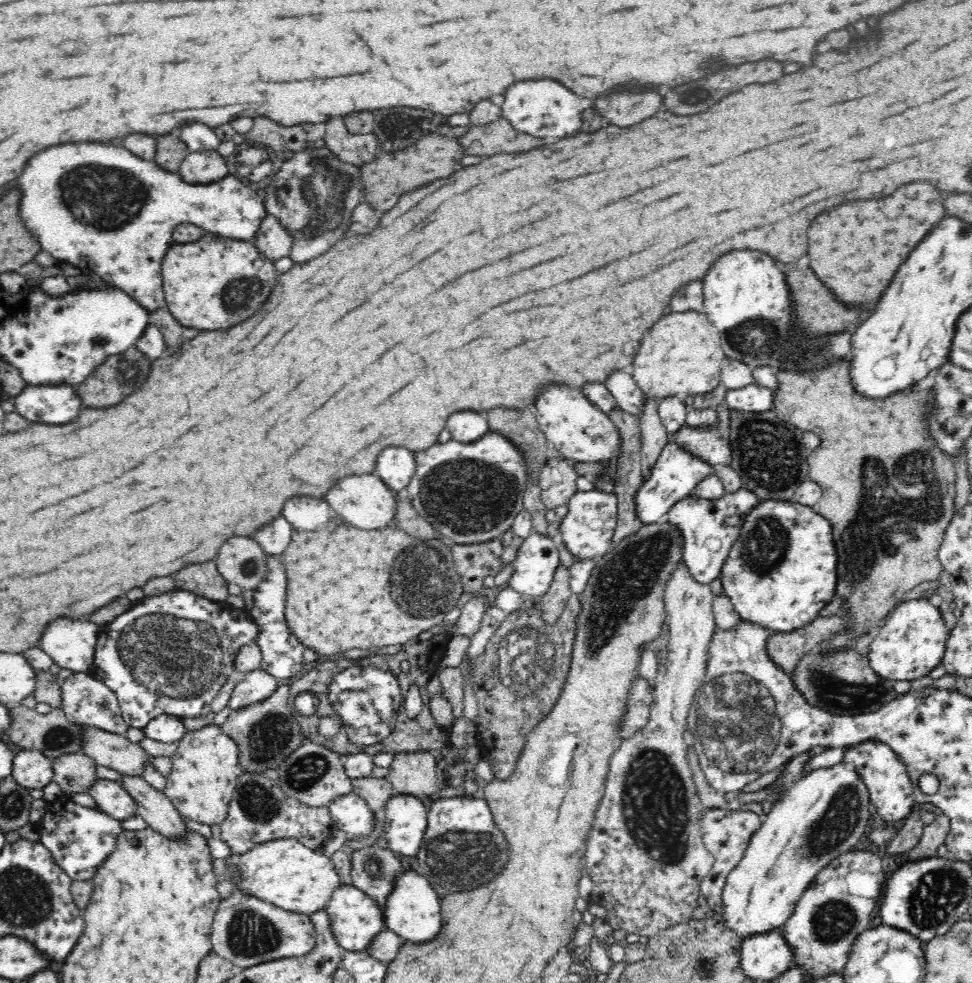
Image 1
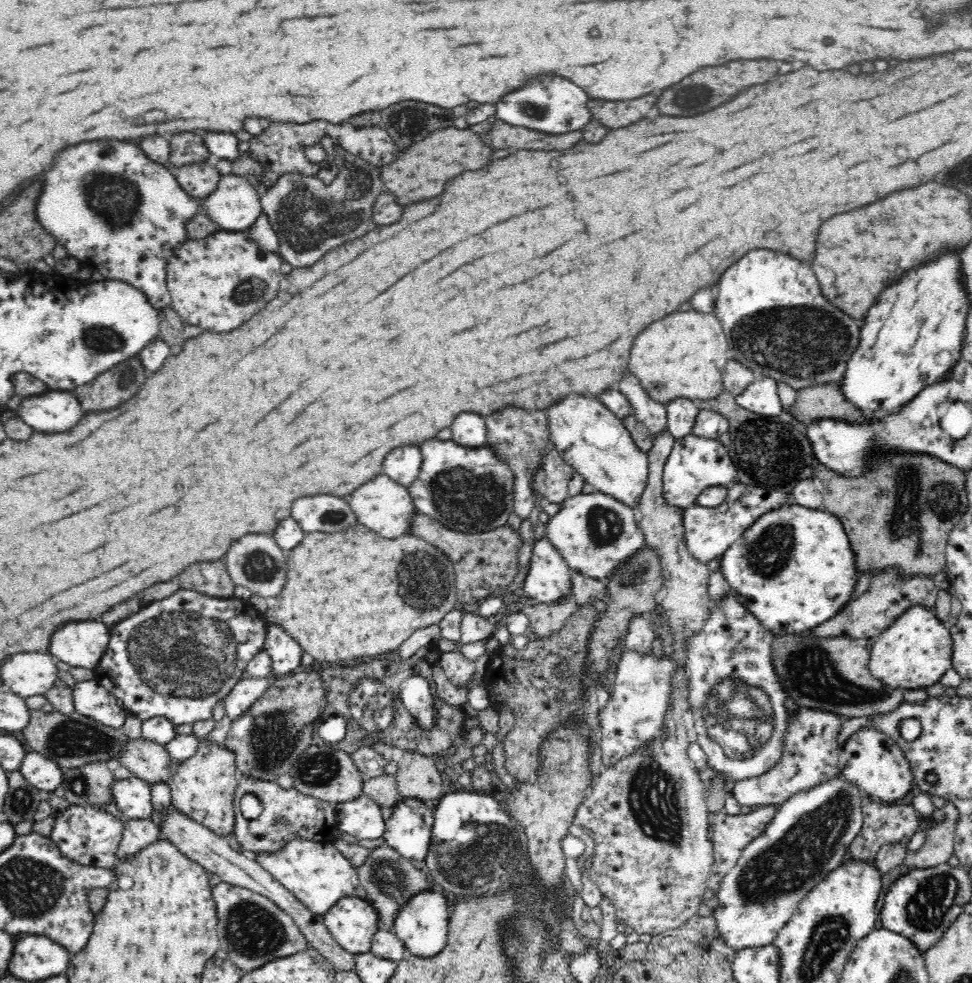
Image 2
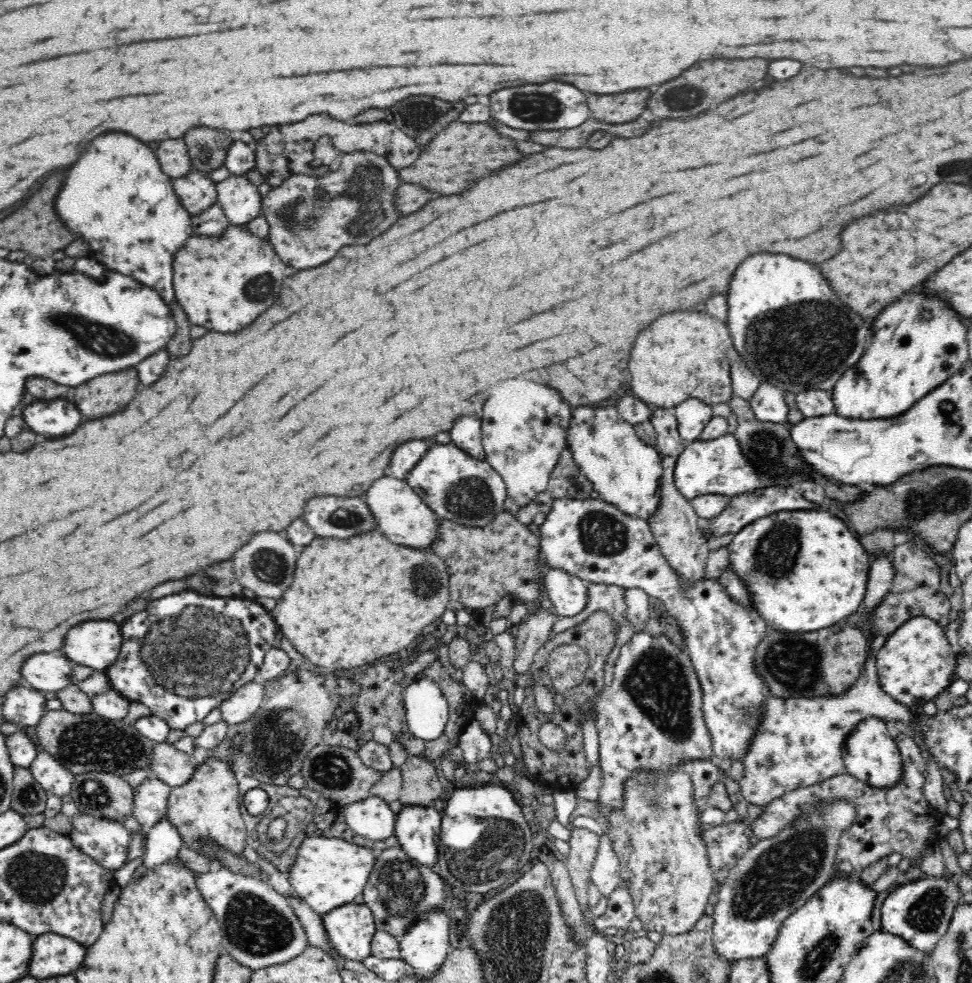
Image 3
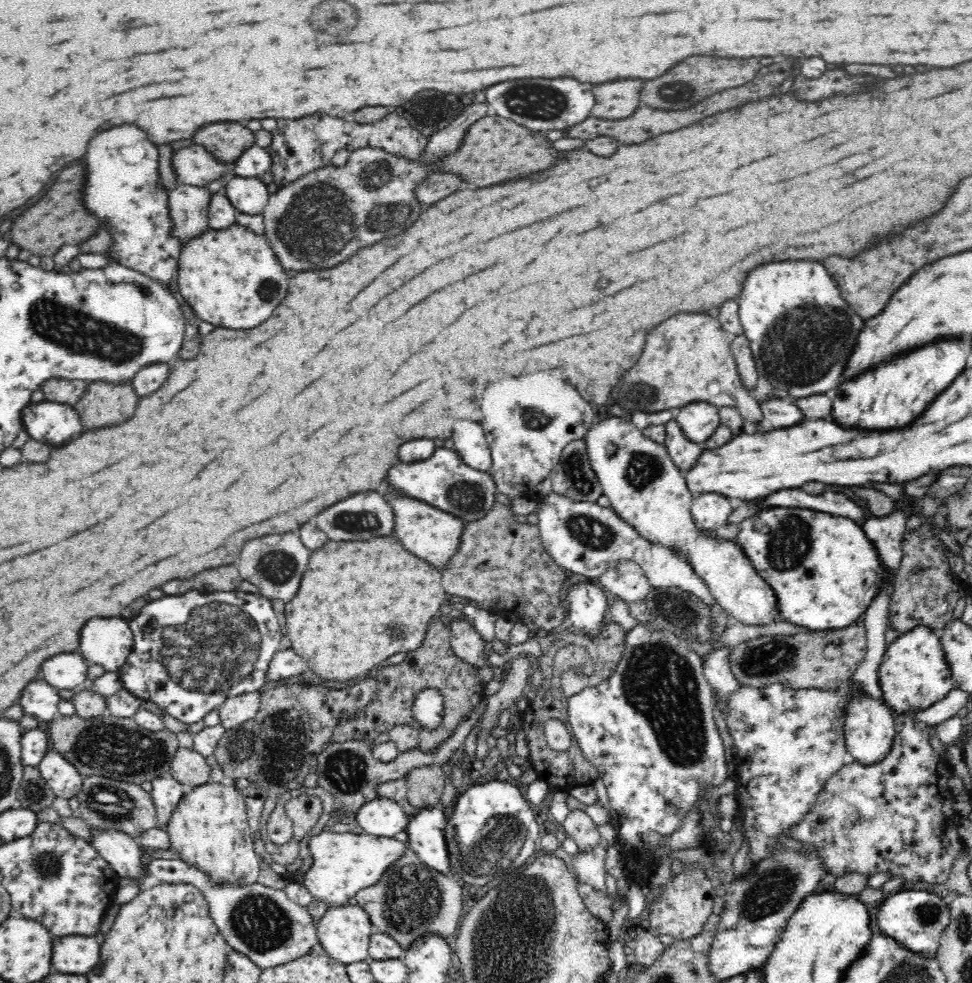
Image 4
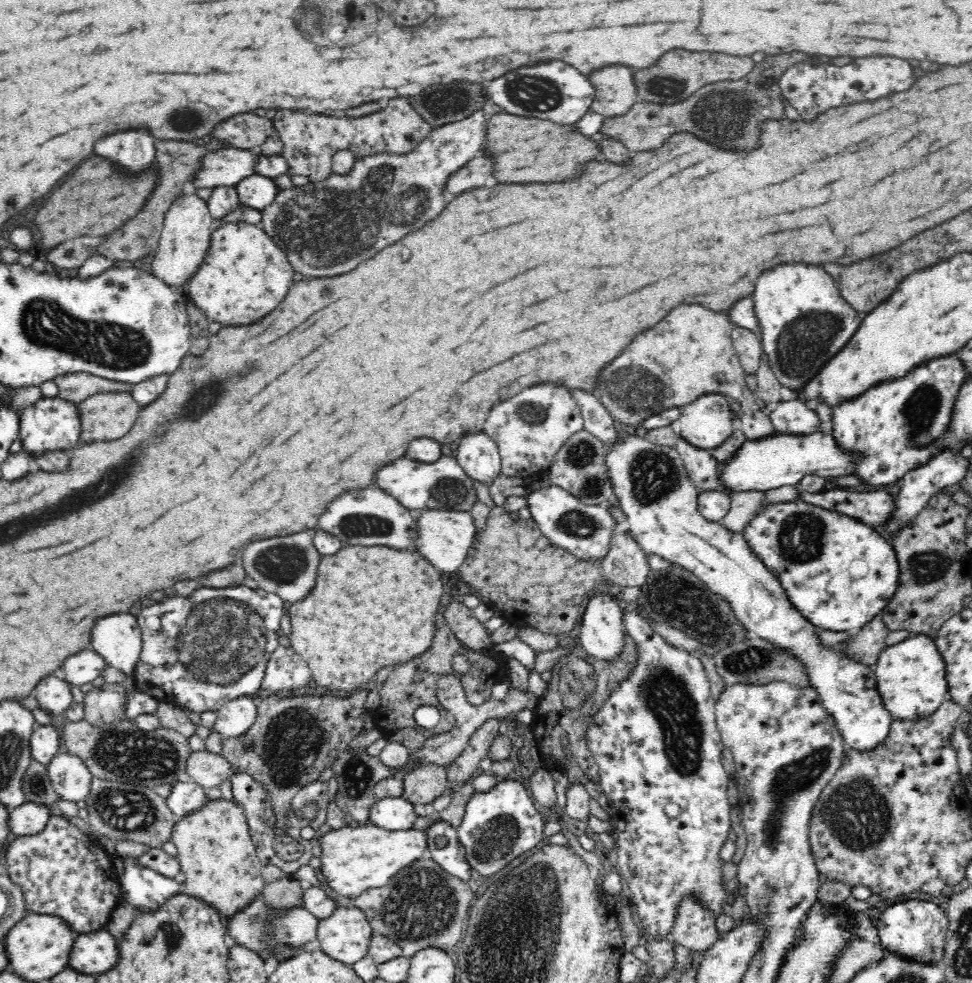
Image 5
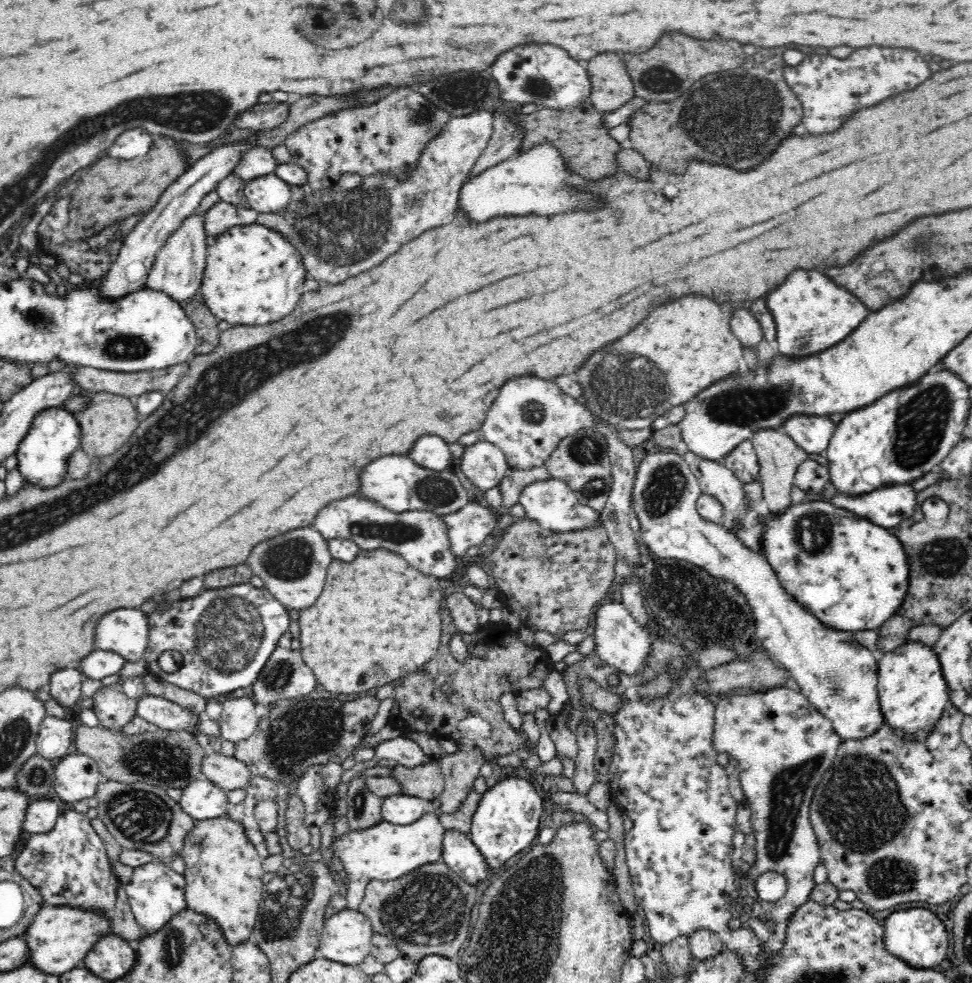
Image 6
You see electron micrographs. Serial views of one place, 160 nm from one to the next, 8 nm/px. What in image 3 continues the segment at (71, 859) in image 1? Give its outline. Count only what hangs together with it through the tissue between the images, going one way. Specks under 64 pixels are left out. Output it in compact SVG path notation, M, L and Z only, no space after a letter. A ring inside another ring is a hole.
M84 813L74 815L70 817L70 820L72 821L72 830L66 836L76 846L76 849L80 849L82 853L106 869L117 871L125 866L128 862L132 834L122 823L96 818Z

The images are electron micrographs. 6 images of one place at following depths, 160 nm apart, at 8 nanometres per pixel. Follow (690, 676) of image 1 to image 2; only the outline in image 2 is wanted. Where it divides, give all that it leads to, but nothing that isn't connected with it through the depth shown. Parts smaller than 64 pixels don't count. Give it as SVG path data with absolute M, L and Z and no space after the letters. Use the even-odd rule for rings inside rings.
M664 429L659 435L653 436L653 445L647 451L648 455L648 484L639 500L639 506L634 507L635 517L640 529L645 535L647 546L654 549L660 557L662 565L663 590L661 605L668 615L673 631L673 648L675 652L684 652L686 638L700 632L709 620L711 598L709 597L708 578L711 574L706 564L691 557L685 545L683 529L683 510L671 504L666 504L663 497L664 474L663 466L672 450L675 438ZM674 656L672 659L677 667L675 668L675 675L672 681L672 694L670 708L665 712L664 728L665 733L659 739L652 739L646 743L642 748L631 752L631 755L620 759L612 768L603 767L599 776L594 780L593 786L590 788L589 797L584 800L574 816L574 825L579 826L585 830L587 834L594 839L594 856L587 862L587 877L592 882L596 883L596 887L600 889L602 895L606 897L615 908L617 918L621 920L625 926L633 928L634 932L639 935L650 934L656 935L664 931L670 931L675 928L680 928L683 924L688 922L694 915L698 914L698 908L702 903L705 903L704 893L708 888L707 878L710 876L712 866L714 863L713 847L709 840L709 826L707 824L709 810L707 809L706 797L704 796L704 787L702 781L696 771L695 762L690 760L687 755L688 738L686 737L686 726L684 725L684 714L686 710L691 708L688 703L689 695L689 673L682 662L682 658Z

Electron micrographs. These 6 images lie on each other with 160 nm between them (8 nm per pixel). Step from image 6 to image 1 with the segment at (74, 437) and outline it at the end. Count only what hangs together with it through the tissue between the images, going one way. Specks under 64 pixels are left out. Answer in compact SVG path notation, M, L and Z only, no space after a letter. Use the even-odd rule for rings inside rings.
M66 383L57 385L28 385L12 398L17 414L32 422L66 424L80 414L80 398L74 386Z

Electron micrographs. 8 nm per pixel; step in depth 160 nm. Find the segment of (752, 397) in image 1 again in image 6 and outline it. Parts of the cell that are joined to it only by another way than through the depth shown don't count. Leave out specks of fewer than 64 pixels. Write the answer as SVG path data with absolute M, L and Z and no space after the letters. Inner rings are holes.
M792 416L781 424L782 431L810 454L824 453L836 427L824 416Z

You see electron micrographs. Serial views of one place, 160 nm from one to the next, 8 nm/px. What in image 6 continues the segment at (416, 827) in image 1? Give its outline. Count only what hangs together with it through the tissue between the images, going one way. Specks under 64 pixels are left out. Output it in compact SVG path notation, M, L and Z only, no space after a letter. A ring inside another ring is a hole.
M454 830L444 834L442 861L467 884L477 887L486 883L486 875L490 872L484 855L470 837Z

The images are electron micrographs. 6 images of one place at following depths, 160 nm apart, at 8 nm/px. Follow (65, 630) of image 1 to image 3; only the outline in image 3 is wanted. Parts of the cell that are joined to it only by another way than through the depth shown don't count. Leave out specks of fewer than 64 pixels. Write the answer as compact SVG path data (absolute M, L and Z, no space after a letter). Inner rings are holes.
M88 620L68 632L63 655L78 665L104 671L115 662L122 644L120 626L108 620Z

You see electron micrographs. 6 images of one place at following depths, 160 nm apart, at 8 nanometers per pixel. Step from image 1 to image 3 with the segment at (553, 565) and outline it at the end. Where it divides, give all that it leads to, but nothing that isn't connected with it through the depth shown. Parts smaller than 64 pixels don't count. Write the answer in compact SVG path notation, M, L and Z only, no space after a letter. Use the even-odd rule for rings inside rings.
M549 567L544 572L544 576L541 576L541 583L543 584L545 604L549 605L559 618L578 616L579 612L584 610L588 602L588 593L586 582L581 578L558 568Z

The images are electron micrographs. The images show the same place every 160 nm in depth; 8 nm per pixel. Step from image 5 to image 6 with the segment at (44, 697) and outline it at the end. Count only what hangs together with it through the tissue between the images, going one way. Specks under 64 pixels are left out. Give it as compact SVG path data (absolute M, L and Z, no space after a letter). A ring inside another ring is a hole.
M71 665L54 672L47 686L52 698L66 708L70 708L82 700L80 693L82 675L77 665Z

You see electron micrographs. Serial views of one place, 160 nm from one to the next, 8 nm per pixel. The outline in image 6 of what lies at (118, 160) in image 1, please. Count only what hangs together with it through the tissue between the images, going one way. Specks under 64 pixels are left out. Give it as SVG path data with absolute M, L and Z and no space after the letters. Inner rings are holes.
M142 128L122 132L116 142L106 150L108 157L122 160L141 159L152 148L152 138ZM274 173L247 181L245 195L259 213L280 212L291 201L288 183Z

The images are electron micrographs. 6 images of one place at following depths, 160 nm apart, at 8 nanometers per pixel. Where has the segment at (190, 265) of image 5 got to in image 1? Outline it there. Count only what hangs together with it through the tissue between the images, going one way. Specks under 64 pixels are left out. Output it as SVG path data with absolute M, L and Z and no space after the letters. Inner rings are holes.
M216 149L190 151L180 163L178 174L188 183L208 184L231 173L231 167Z

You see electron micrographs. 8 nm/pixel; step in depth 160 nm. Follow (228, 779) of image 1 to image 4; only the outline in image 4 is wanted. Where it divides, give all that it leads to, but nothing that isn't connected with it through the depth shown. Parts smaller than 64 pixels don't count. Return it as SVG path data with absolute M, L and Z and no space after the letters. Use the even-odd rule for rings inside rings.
M208 781L187 789L166 824L166 832L181 860L210 875L215 884L256 884L261 858L254 851L247 806L236 785Z

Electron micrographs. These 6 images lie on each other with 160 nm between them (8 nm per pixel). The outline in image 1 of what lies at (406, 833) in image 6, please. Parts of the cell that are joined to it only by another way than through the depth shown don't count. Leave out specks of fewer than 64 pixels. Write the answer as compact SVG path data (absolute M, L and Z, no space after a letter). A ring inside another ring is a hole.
M297 839L272 840L250 848L245 854L231 854L226 858L226 865L238 869L241 875L233 884L244 895L308 916L325 909L332 894L342 886L332 858L320 850L308 849Z

